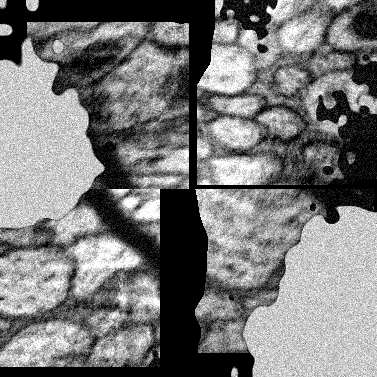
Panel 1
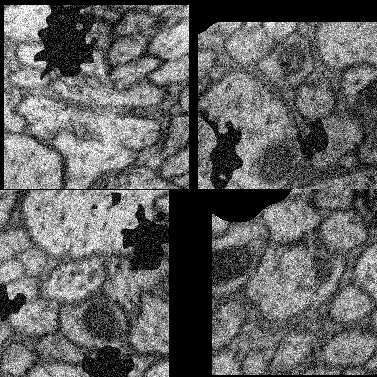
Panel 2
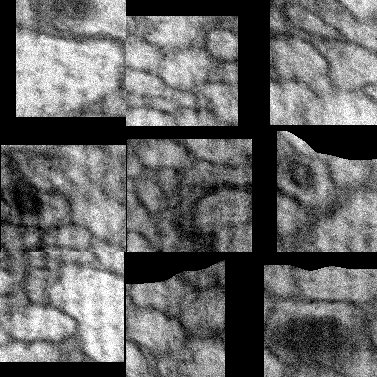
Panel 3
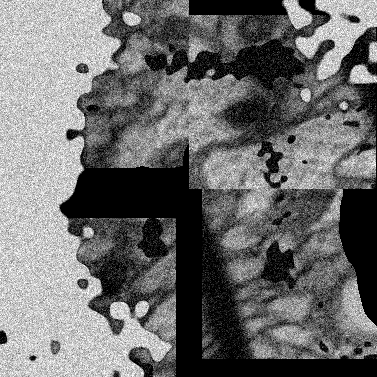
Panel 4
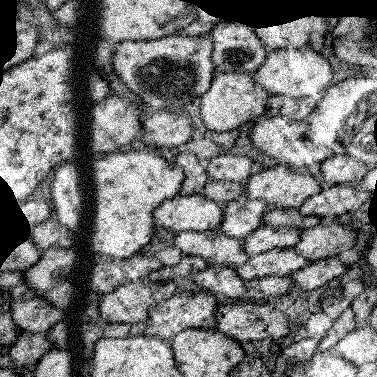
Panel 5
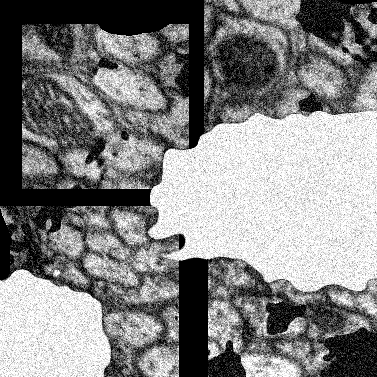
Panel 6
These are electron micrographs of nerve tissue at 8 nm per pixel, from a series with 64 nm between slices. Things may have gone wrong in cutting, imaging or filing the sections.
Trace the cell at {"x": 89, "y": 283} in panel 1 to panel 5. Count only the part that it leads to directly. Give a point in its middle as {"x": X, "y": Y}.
{"x": 205, "y": 358}

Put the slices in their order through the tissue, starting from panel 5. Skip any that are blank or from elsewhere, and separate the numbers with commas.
5, 6, 3, 4, 2, 1

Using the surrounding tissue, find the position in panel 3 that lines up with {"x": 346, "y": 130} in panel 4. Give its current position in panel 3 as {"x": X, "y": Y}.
{"x": 63, "y": 285}

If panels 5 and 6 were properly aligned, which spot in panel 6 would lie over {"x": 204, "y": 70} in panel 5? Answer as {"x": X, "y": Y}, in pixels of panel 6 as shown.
{"x": 223, "y": 54}

